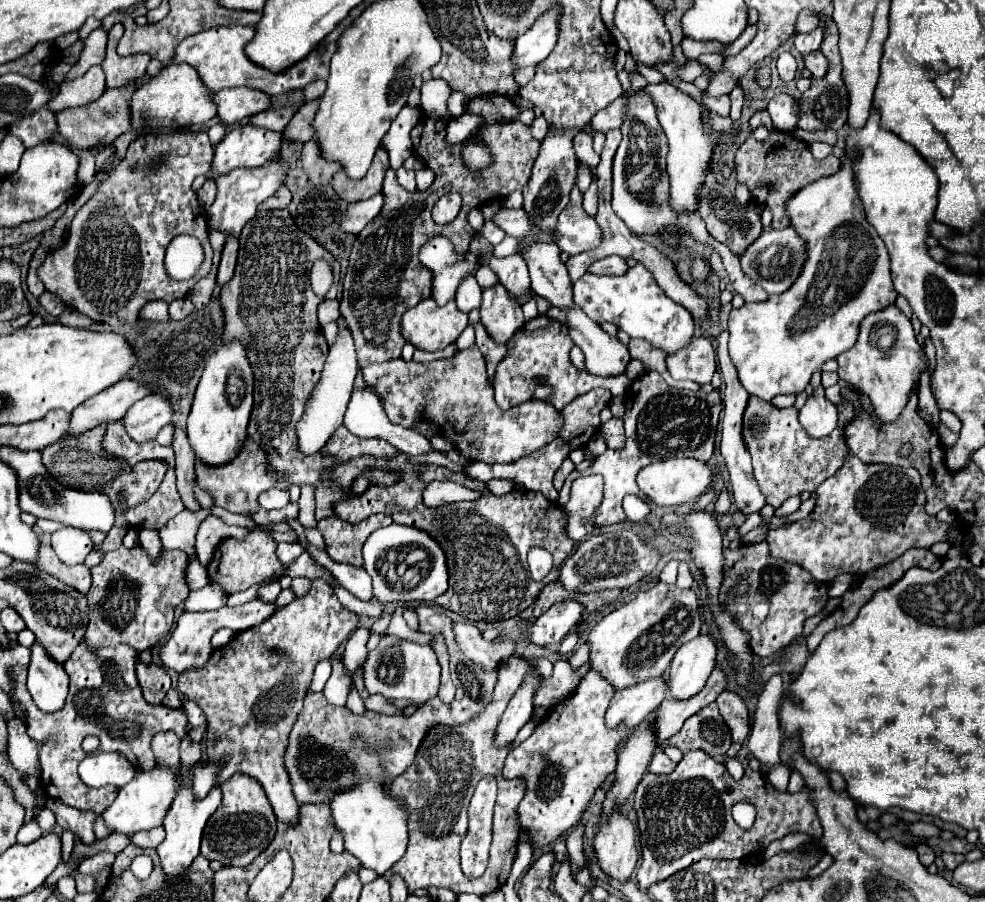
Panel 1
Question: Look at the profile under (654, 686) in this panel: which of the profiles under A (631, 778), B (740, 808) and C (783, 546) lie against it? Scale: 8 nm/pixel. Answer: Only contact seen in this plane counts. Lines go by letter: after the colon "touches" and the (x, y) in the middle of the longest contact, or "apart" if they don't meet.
A: touches (637, 726)
B: apart
C: apart

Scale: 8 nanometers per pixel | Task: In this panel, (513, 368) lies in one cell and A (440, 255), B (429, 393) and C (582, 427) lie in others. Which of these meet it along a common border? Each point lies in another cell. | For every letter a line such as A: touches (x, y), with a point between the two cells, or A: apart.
A: apart
B: touches (510, 407)
C: touches (586, 393)

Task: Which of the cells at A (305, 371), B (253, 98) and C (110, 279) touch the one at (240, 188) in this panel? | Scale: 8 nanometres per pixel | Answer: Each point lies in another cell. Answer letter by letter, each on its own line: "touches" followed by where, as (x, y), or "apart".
A: touches (247, 222)
B: apart
C: touches (206, 218)

